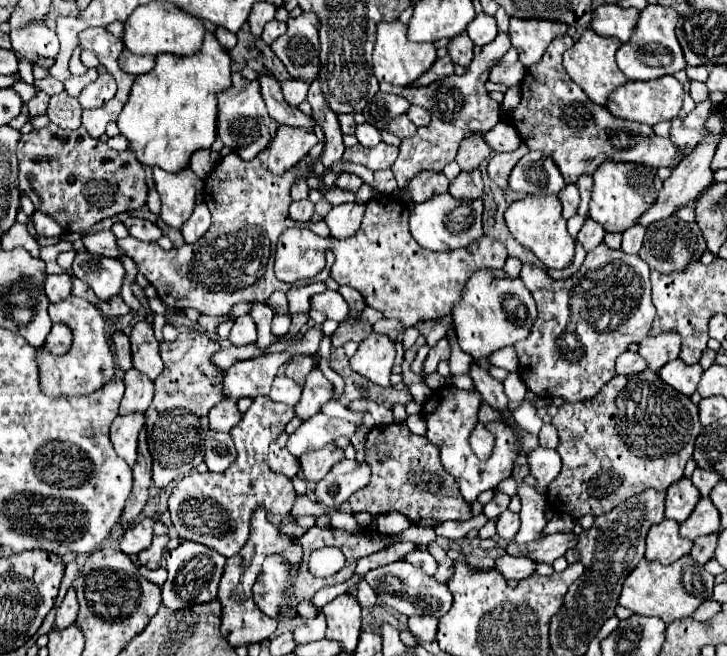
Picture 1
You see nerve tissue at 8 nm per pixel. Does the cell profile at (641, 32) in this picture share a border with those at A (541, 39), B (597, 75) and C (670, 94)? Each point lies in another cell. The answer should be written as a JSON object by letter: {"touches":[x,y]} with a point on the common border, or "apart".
{"A":"apart","B":{"touches":[618,65]},"C":{"touches":[651,79]}}

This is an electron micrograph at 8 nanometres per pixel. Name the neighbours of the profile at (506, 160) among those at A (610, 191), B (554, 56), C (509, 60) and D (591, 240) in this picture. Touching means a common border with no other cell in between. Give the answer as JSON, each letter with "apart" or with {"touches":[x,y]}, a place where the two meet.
{"A":"apart","B":{"touches":[526,145]},"C":"apart","D":"apart"}

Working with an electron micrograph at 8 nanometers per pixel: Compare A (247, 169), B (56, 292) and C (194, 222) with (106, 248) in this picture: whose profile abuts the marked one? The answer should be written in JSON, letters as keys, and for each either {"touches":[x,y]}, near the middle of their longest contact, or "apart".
{"A":{"touches":[118,247]},"B":"apart","C":"apart"}

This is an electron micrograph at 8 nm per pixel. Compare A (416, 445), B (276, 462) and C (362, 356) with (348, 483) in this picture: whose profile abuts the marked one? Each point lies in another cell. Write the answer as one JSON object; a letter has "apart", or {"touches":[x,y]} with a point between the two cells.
{"A":{"touches":[366,483]},"B":"apart","C":"apart"}

